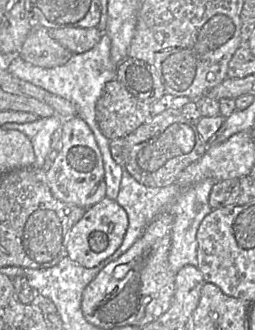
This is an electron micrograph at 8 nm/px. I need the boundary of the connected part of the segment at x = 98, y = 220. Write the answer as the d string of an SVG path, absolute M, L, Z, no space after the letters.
M105 197L87 208L83 217L68 232L67 256L85 268L94 268L120 247L127 228L128 216L125 210L116 200Z

